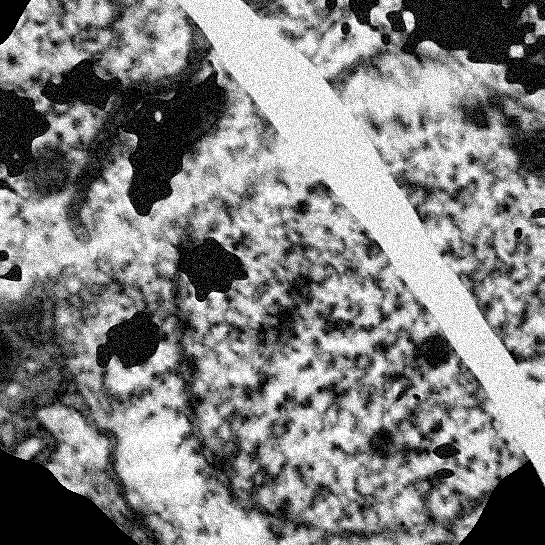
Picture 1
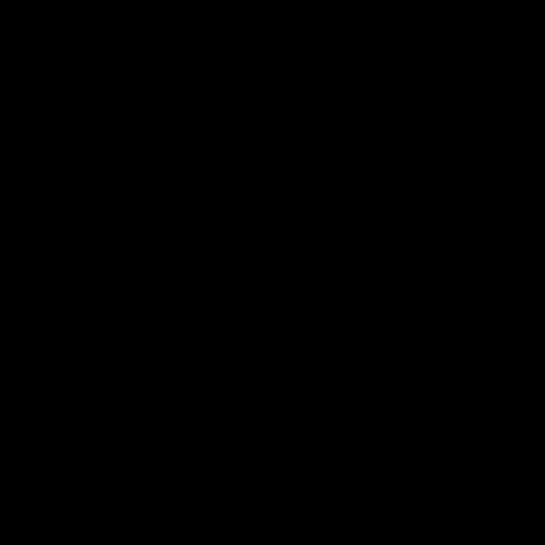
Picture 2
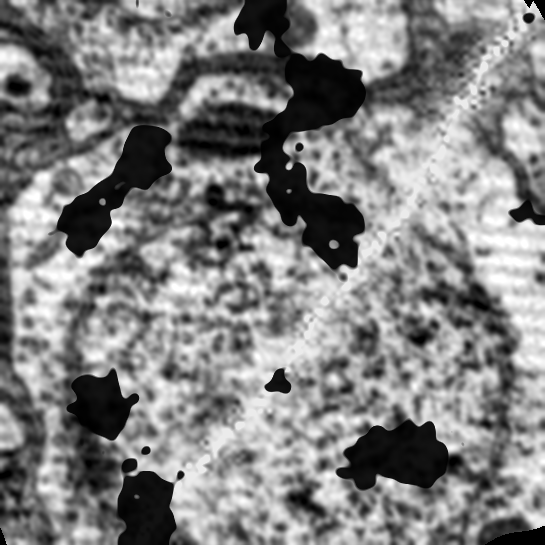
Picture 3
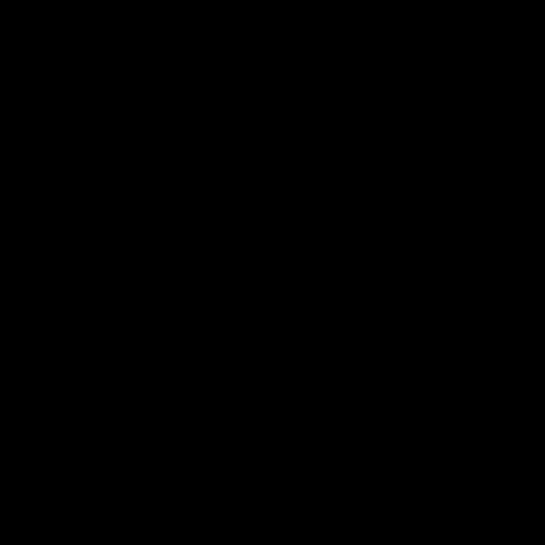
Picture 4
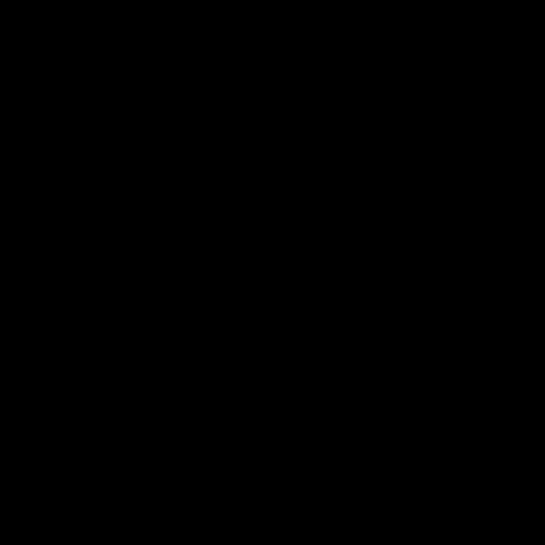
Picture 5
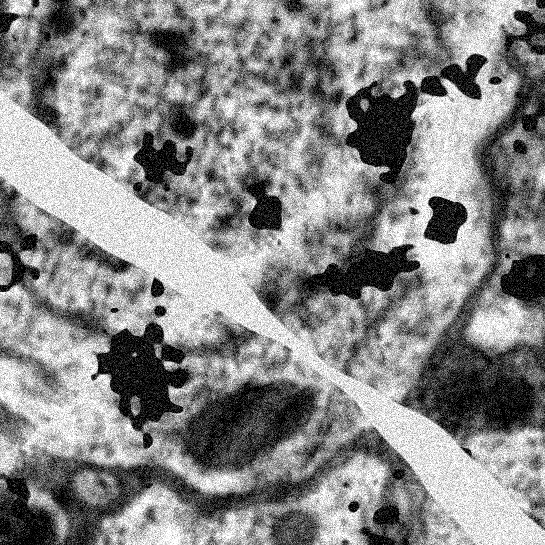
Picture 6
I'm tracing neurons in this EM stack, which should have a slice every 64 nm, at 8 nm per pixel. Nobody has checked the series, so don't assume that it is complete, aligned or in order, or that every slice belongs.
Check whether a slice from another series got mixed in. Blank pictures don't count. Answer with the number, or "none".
none

